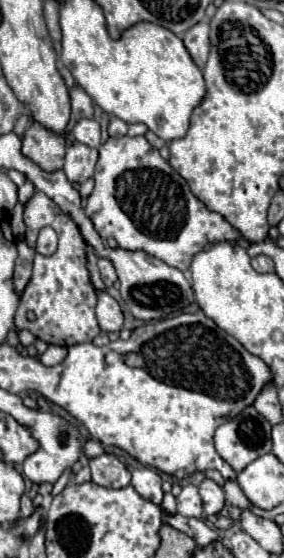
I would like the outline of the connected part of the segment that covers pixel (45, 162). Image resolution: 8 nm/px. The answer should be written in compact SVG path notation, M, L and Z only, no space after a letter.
M33 123L33 127L23 135L23 153L41 169L53 171L57 165L61 167L64 164L66 143L55 133L49 133L41 125Z

